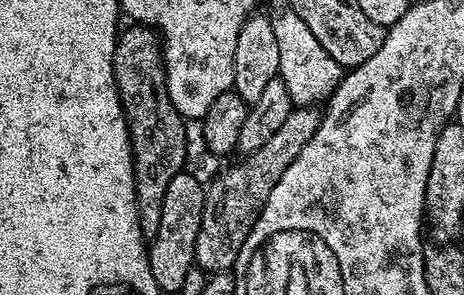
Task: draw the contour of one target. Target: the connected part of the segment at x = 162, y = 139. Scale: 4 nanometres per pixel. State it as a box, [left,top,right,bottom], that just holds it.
[114,25,187,241]

